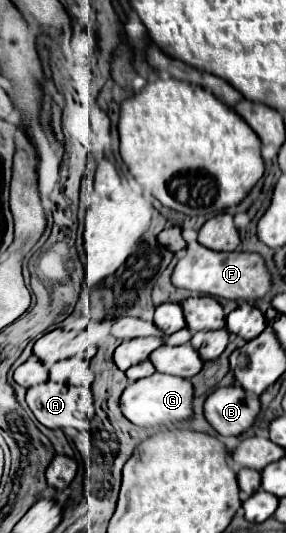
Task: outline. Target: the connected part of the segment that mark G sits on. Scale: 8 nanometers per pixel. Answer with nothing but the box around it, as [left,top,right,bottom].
[121,373,195,429]

